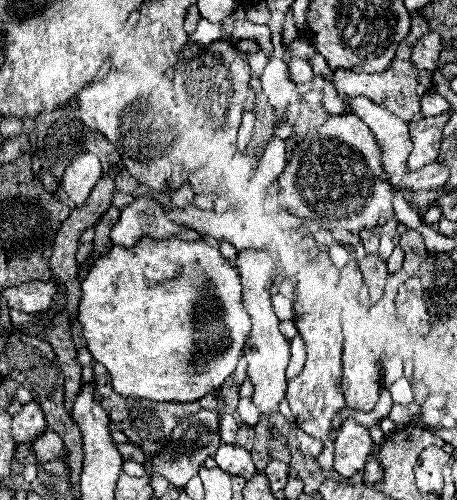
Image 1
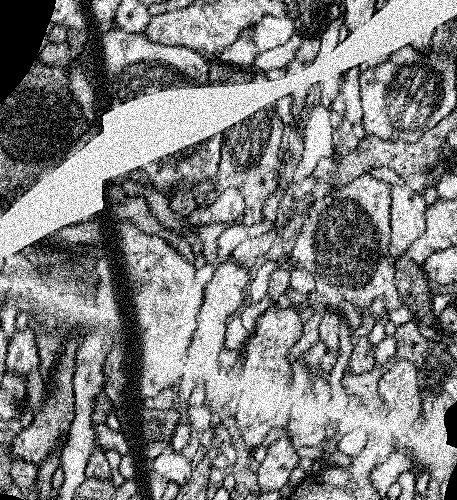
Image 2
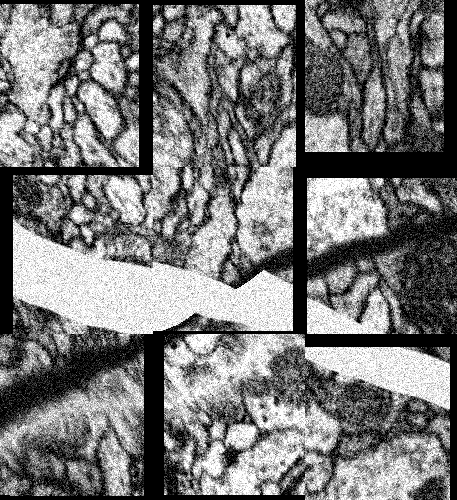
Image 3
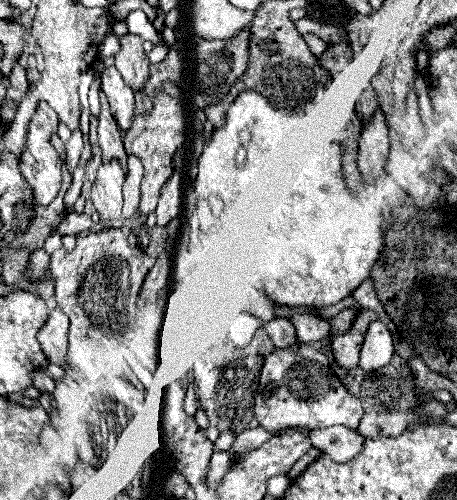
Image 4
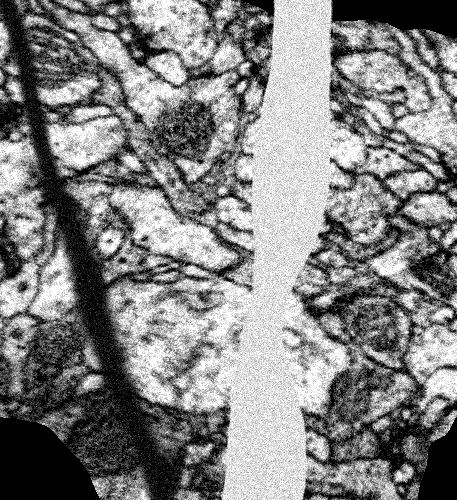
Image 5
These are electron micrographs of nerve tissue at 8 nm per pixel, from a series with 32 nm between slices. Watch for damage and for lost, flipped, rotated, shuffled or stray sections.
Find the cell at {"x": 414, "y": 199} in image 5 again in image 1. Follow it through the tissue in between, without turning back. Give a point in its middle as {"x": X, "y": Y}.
{"x": 352, "y": 446}

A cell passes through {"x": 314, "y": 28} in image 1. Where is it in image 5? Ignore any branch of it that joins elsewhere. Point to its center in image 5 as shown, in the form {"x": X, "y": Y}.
{"x": 45, "y": 58}

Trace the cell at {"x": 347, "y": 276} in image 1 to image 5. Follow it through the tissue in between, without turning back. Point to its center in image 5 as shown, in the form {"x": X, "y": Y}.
{"x": 382, "y": 163}

